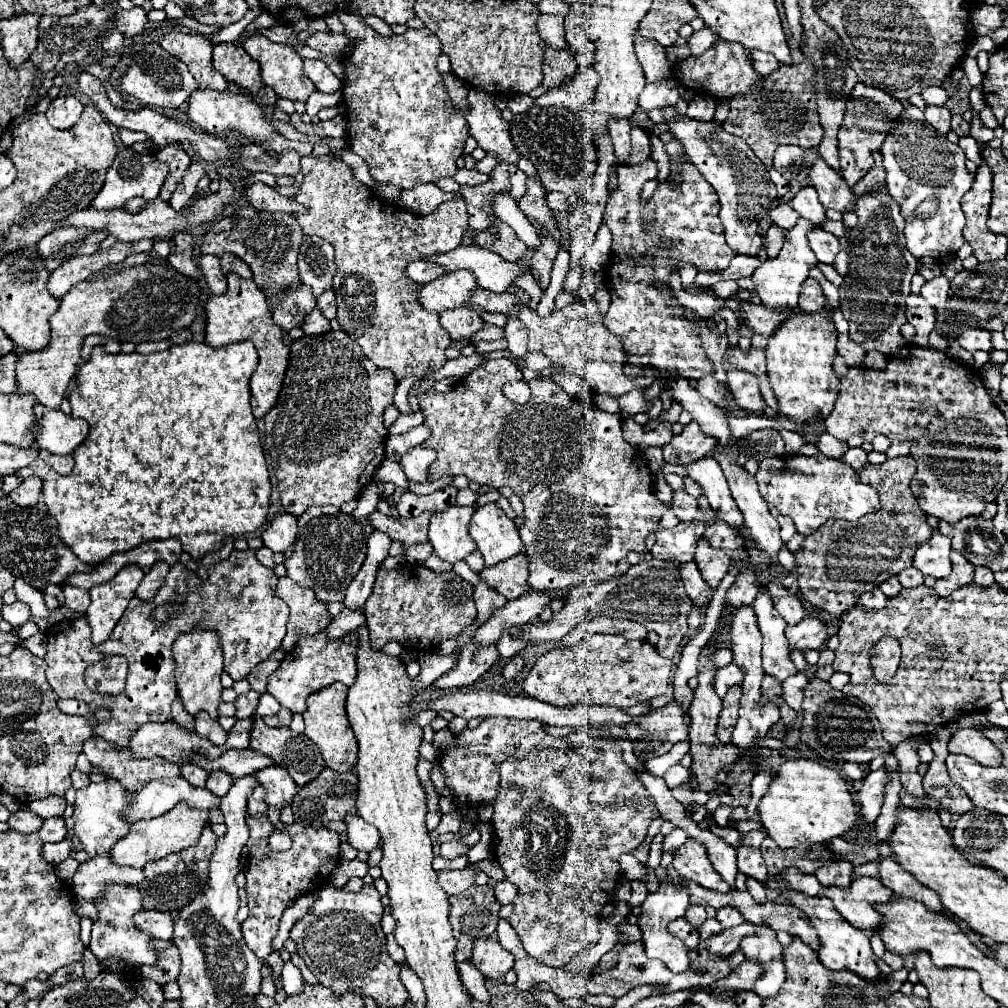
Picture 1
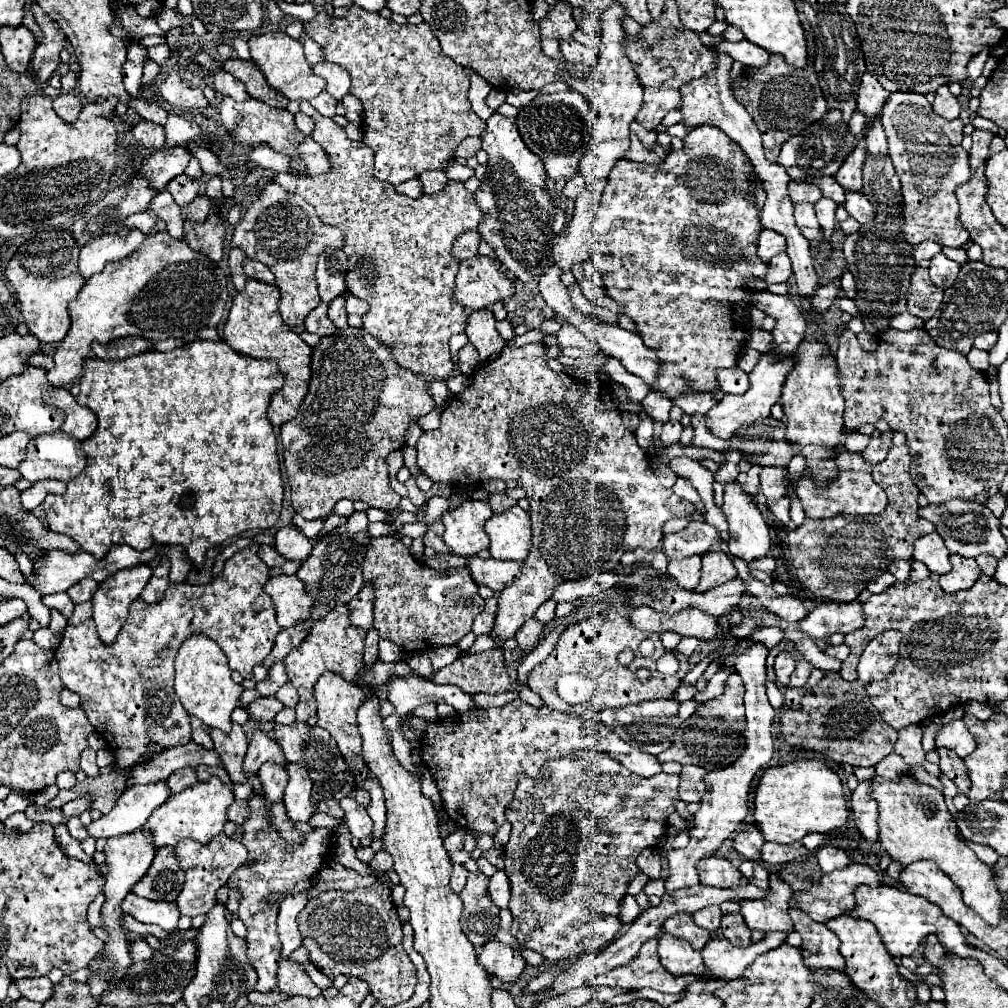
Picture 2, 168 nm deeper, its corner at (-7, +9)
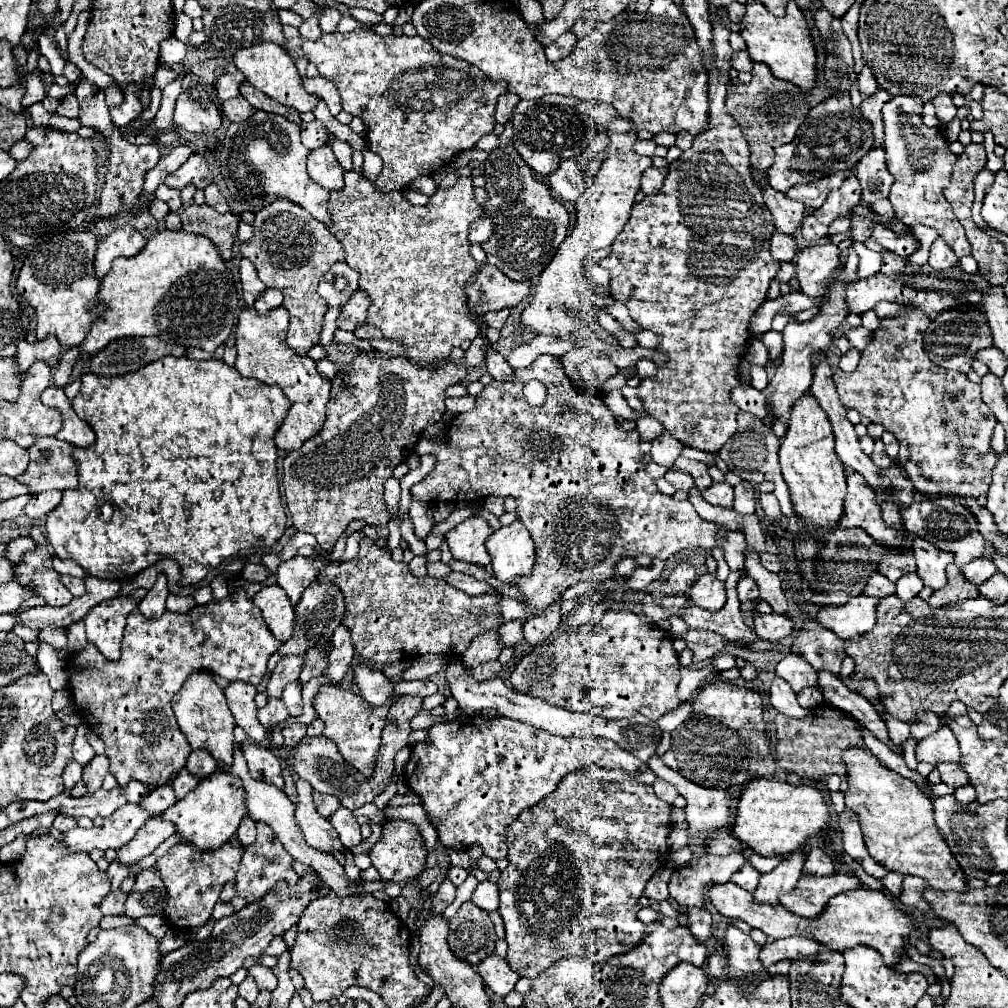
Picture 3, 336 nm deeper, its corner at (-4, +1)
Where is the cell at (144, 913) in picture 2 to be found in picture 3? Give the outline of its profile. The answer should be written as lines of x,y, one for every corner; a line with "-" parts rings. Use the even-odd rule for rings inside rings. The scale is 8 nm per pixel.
114,890
104,898
104,902
100,904
100,910
102,910
102,914
118,916
118,914
124,914
124,902
126,902
126,892

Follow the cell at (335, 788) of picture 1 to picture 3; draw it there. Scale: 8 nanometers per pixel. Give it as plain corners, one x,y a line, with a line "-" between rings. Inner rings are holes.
314,794
314,802
318,808
318,814
322,814
322,818
330,818
338,808
340,808
340,800
336,796
328,796
328,794

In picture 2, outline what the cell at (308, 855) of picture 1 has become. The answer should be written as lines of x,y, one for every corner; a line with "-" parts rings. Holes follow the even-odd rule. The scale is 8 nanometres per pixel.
259,796
251,798
251,814
249,820
243,824
245,834
241,838
241,844
249,850
249,862
253,866
241,866
235,870
235,874
229,878
229,886
237,888
241,892
239,902
239,918
247,926
247,952
249,952
249,964
253,964
253,970
257,972
257,992
269,992
277,984
277,968
279,968
279,952
281,952
281,940
277,936
277,910
279,906
269,906
267,896
271,892
285,892
291,890
299,880
307,880
317,876
321,870
321,864
329,860
331,848
333,848
333,832
329,828
317,828
311,834
305,834
305,844
295,846
279,838
279,832
271,826
267,818
267,810

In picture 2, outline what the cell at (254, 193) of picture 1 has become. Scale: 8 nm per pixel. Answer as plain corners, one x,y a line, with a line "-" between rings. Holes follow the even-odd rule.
199,194
193,202
191,202
191,206
185,206
183,208
183,216
187,218
187,216
191,216
193,220
199,220
199,222
203,222
207,216
209,216
209,212
211,212
211,208
221,208
221,204
215,204
215,202
211,202
205,194

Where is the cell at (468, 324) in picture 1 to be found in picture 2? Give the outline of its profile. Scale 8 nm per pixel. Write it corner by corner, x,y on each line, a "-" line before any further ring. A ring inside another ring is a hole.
487,308
477,310
477,312
471,312
465,334
469,336
469,342
477,348
477,352
479,352
479,356
481,356
483,362
497,360
497,356
501,354
501,350
507,344
499,336
499,332
495,330
493,312
487,310

